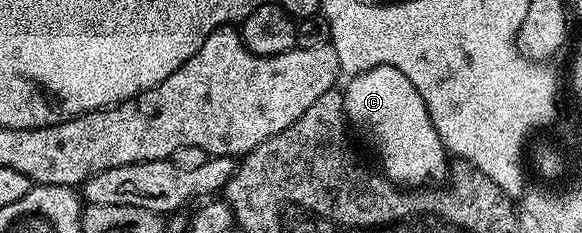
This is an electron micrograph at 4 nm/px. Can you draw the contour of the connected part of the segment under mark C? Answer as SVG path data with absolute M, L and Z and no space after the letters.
M375 66L361 74L351 75L347 82L348 87L343 87L342 90L347 121L353 127L356 125L358 129L368 133L368 138L372 141L372 146L376 149L381 164L384 165L382 173L385 178L389 178L400 188L420 188L431 183L428 182L431 178L440 178L444 173L445 177L449 173L450 155L444 149L442 140L430 120L430 112L418 92L418 88L414 88L414 84L410 84L410 80L406 80L406 76L402 76L402 72L398 72L398 68Z

